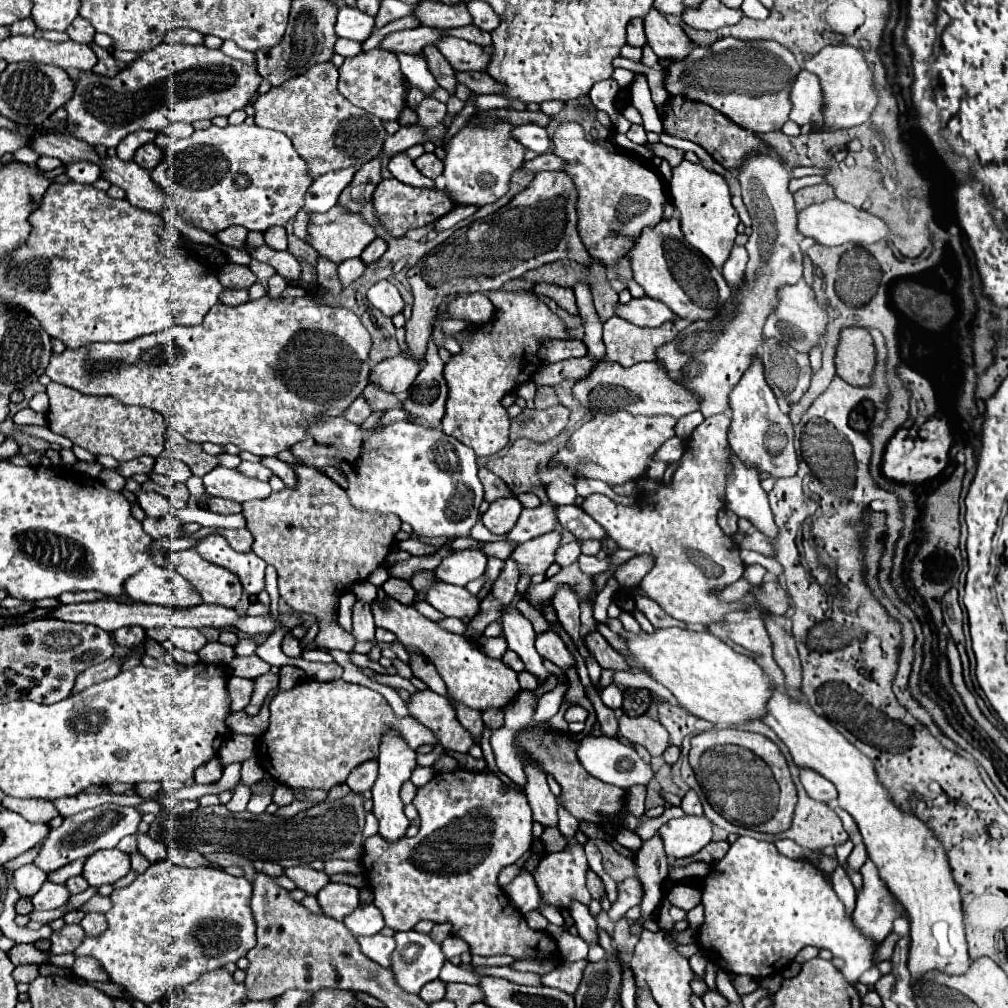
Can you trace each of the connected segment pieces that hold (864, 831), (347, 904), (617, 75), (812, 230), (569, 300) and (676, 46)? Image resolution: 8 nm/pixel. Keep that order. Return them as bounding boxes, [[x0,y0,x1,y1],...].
[[763,690,971,986],[317,882,359,920],[613,68,633,88],[799,200,889,246],[533,284,577,314],[643,8,691,60]]

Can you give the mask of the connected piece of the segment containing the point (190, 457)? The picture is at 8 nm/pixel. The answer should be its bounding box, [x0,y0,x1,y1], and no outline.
[163,440,219,476]

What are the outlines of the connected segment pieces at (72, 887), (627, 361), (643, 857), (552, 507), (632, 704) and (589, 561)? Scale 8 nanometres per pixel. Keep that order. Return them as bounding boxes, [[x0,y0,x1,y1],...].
[[65,876,89,894],[603,318,689,366],[635,832,669,918],[507,502,559,544],[623,688,653,716],[579,554,611,576]]

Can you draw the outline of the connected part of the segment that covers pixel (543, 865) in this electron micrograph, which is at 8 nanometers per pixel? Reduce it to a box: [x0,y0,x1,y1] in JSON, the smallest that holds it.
[533,806,591,912]

